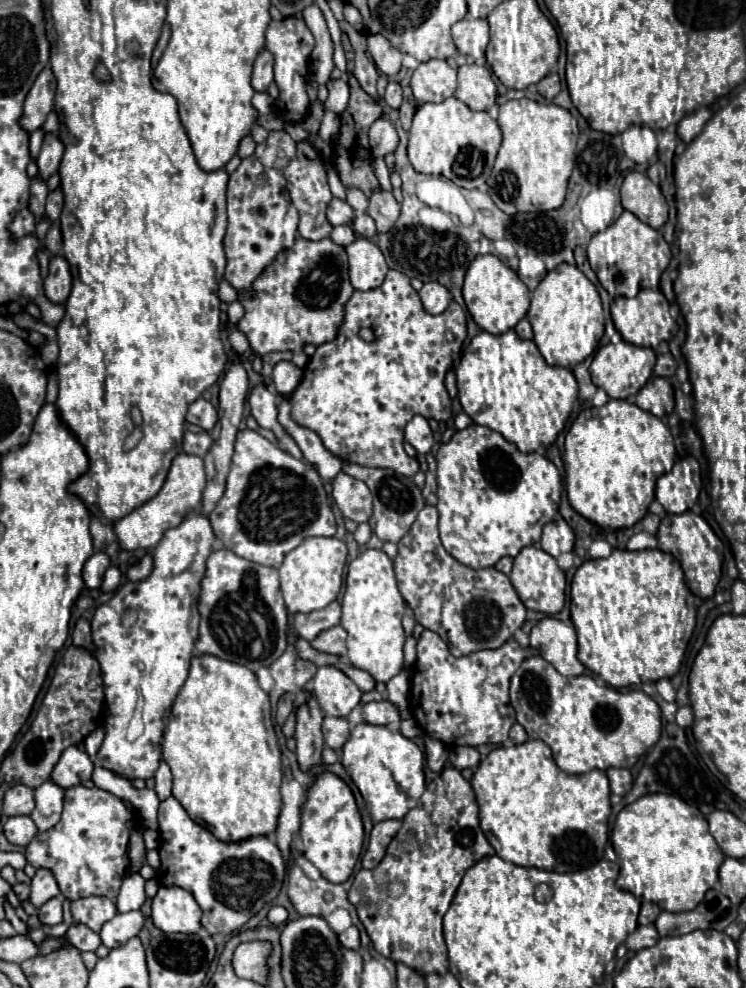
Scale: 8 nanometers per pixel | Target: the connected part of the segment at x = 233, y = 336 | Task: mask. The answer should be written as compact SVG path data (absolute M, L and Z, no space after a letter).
M232 329L232 333L230 333L228 341L230 341L232 351L234 351L234 353L238 353L238 355L244 355L244 353L250 349L246 335L244 335L242 331L238 331L238 329Z

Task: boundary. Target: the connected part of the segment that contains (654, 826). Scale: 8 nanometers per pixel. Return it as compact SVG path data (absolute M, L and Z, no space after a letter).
M664 793L644 795L626 805L614 821L610 841L620 865L616 885L672 913L692 911L718 881L718 869L724 861L724 853L708 831L706 817L686 801Z

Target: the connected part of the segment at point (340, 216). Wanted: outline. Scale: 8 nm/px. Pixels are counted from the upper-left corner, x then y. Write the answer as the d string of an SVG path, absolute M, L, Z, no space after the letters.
M332 199L330 205L328 205L326 217L328 217L328 223L332 223L332 227L348 225L348 223L354 219L354 211L352 211L352 207L350 207L346 201Z

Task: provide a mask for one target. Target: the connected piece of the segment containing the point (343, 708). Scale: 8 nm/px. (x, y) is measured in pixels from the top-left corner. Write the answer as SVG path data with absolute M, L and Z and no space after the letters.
M334 665L320 667L312 681L312 693L326 715L348 717L348 713L360 703L360 689L342 669Z

